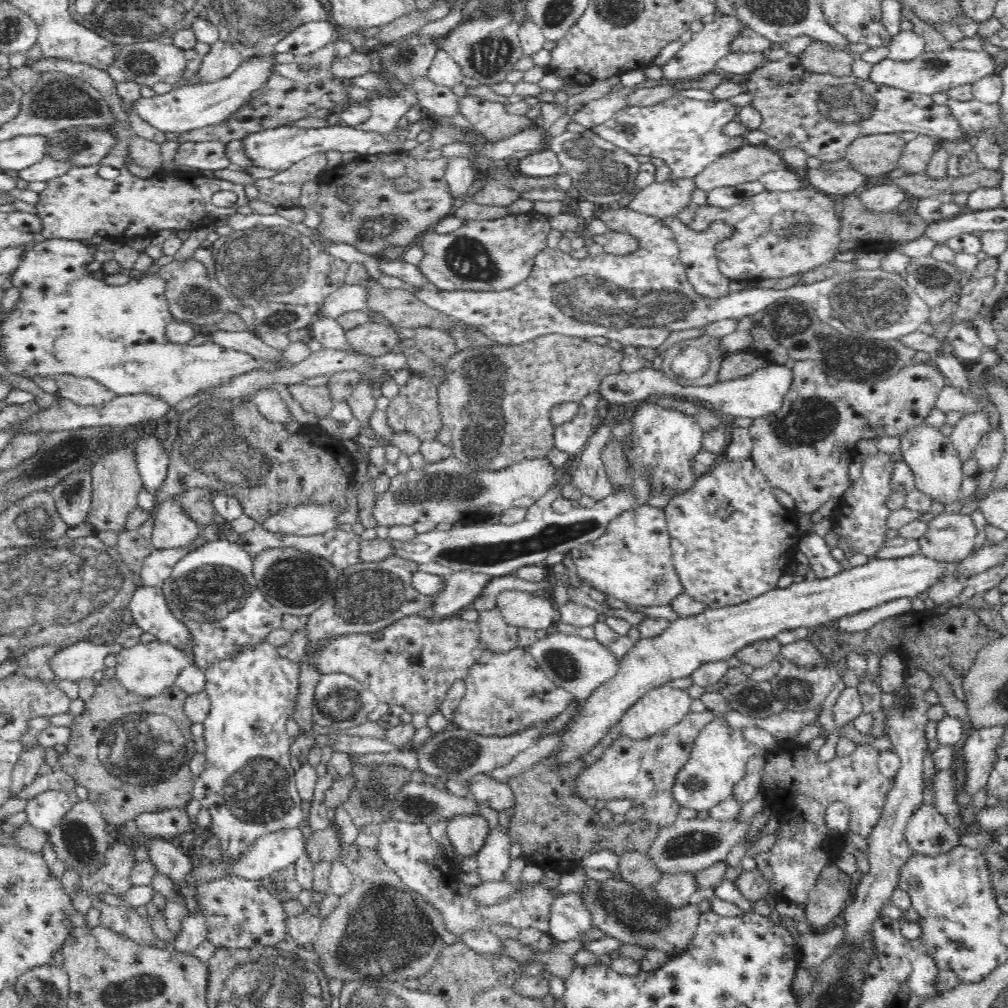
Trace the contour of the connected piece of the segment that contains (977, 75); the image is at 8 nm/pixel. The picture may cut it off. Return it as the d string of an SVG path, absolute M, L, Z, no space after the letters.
M950 48L942 52L924 51L916 60L910 62L896 62L888 57L873 64L869 78L876 83L894 85L896 88L917 89L926 95L946 93L951 88L972 84L998 70L998 62L994 56L982 50L966 50L966 48Z

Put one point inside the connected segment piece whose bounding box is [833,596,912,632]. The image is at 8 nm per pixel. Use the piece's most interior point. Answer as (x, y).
(870, 617)

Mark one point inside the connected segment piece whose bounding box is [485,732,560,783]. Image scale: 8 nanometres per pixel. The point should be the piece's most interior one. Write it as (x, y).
(523, 761)

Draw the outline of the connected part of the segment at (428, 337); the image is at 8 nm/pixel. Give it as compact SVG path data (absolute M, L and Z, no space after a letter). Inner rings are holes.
M420 326L415 329L415 347L426 357L434 359L434 364L445 364L450 355L458 352L450 334L436 328Z

